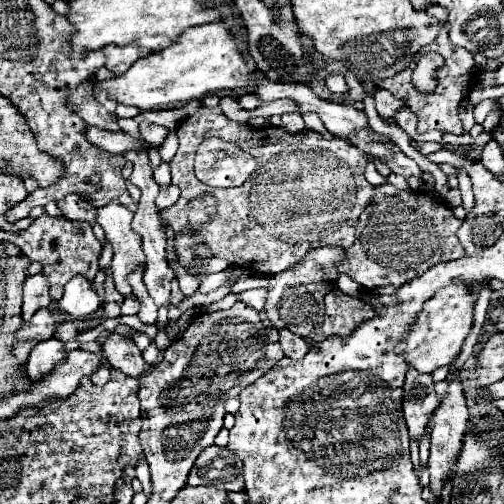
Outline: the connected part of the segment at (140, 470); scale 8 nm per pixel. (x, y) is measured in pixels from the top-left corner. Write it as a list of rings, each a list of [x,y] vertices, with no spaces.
[[[146,460],[139,461],[135,470],[136,478],[140,481],[143,491],[146,491],[150,495],[152,493],[152,484],[148,462]]]

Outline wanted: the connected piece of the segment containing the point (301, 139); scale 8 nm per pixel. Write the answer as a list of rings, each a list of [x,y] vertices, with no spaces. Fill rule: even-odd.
[[[220,107],[200,111],[206,133],[250,147],[250,155],[258,159],[258,169],[244,185],[232,189],[210,189],[196,181],[194,159],[201,143],[192,144],[192,115],[186,117],[176,129],[180,147],[170,161],[172,185],[180,187],[180,197],[172,207],[160,211],[160,217],[170,221],[174,233],[186,229],[202,233],[216,257],[264,275],[296,265],[312,247],[352,247],[356,221],[374,195],[374,187],[364,177],[368,165],[364,151],[346,139],[324,139],[310,129],[300,133],[288,133],[282,127],[254,131],[238,123],[236,137],[234,121],[226,119]]]

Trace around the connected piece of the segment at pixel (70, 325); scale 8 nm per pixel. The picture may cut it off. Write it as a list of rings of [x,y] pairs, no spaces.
[[[63,321],[59,323],[56,327],[56,331],[53,335],[55,339],[67,343],[69,341],[76,341],[78,332],[75,329],[74,323],[72,321]]]

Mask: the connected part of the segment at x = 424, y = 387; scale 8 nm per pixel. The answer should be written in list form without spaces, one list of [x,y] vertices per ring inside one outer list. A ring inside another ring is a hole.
[[[410,367],[404,381],[402,411],[412,441],[420,441],[424,437],[428,421],[432,413],[438,409],[438,405],[440,405],[440,397],[434,391],[432,375],[418,373],[416,369]]]

